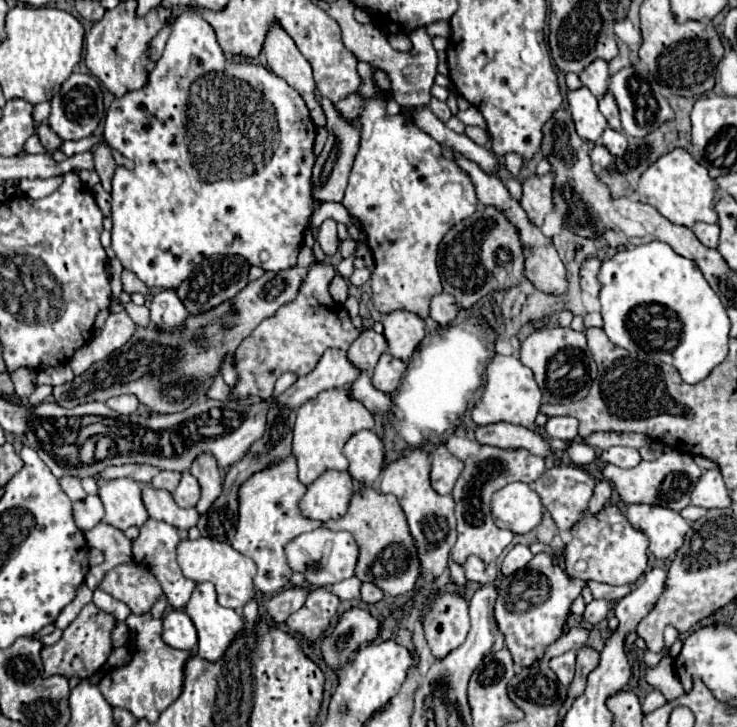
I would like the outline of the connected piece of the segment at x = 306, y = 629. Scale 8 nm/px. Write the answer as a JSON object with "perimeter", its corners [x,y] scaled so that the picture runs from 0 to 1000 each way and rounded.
{"perimeter":[[[427,807],[419,816],[414,832],[389,851],[389,860],[395,868],[414,873],[419,882],[427,882],[446,862],[446,854],[457,846],[460,832],[460,821],[452,818],[444,807]]]}

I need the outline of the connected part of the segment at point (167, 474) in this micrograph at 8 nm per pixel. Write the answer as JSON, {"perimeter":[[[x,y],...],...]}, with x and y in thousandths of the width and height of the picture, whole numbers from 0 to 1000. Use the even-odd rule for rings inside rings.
{"perimeter":[[[216,648],[216,653],[208,656],[205,667],[213,670],[213,673],[227,673],[227,675],[235,678],[243,667],[243,659],[246,659],[246,653],[237,651],[237,648]]]}

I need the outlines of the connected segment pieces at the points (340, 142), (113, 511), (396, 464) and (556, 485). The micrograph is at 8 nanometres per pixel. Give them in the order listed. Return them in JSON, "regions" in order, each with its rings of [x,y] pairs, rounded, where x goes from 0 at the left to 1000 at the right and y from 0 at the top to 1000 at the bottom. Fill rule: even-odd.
{"regions":[[[[436,136],[441,161],[444,161],[444,197],[436,208],[436,213],[427,221],[427,232],[425,232],[425,260],[427,260],[427,271],[438,279],[438,276],[463,276],[468,257],[471,257],[471,243],[474,235],[479,230],[479,219],[482,210],[487,208],[487,194],[490,194],[490,175],[487,175],[487,164],[471,164],[465,161],[455,142],[449,136]]],[[[178,659],[142,662],[134,670],[134,686],[142,697],[140,719],[164,730],[178,722],[191,725],[199,717],[199,703],[191,689],[191,670]]],[[[563,615],[563,618],[550,618],[544,629],[522,640],[517,651],[517,678],[531,678],[541,686],[541,695],[547,697],[550,711],[555,717],[558,736],[563,739],[563,747],[569,750],[569,769],[574,772],[574,788],[571,788],[574,796],[582,791],[593,794],[604,785],[609,758],[620,741],[615,684],[596,681],[593,675],[588,675],[583,646],[583,624],[574,615]]],[[[758,640],[758,642],[748,642],[742,645],[726,664],[723,664],[726,675],[731,678],[739,700],[748,706],[750,717],[756,719],[758,728],[775,728],[775,722],[780,722],[780,717],[794,706],[799,684],[805,681],[805,670],[807,670],[807,659],[788,642],[783,640]]]]}

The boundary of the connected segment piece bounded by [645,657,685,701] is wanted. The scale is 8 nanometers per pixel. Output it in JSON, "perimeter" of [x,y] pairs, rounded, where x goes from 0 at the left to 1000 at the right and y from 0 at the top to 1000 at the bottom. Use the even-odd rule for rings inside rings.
{"perimeter":[[[900,904],[897,912],[889,920],[878,920],[875,934],[883,945],[894,948],[905,964],[910,964],[916,959],[924,959],[929,953],[927,945],[924,945],[924,937],[921,937],[921,931],[913,920],[910,904]]]}

